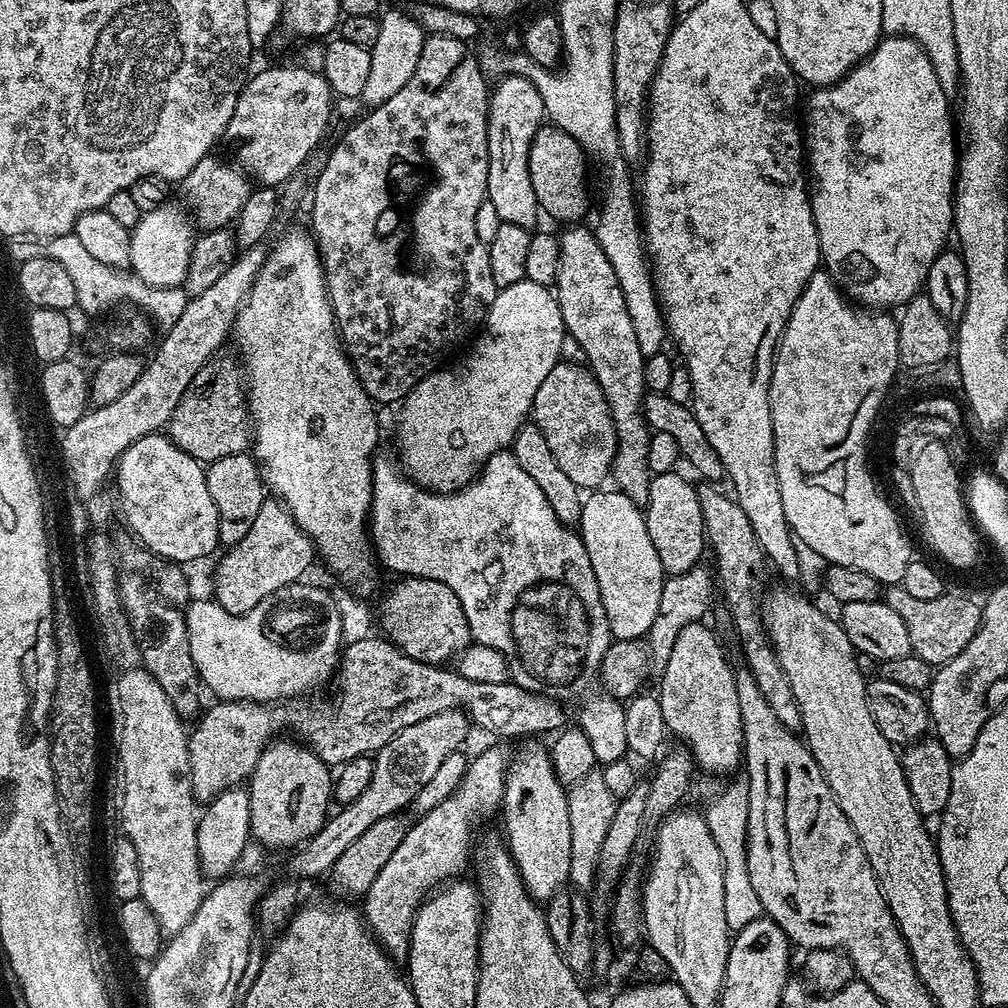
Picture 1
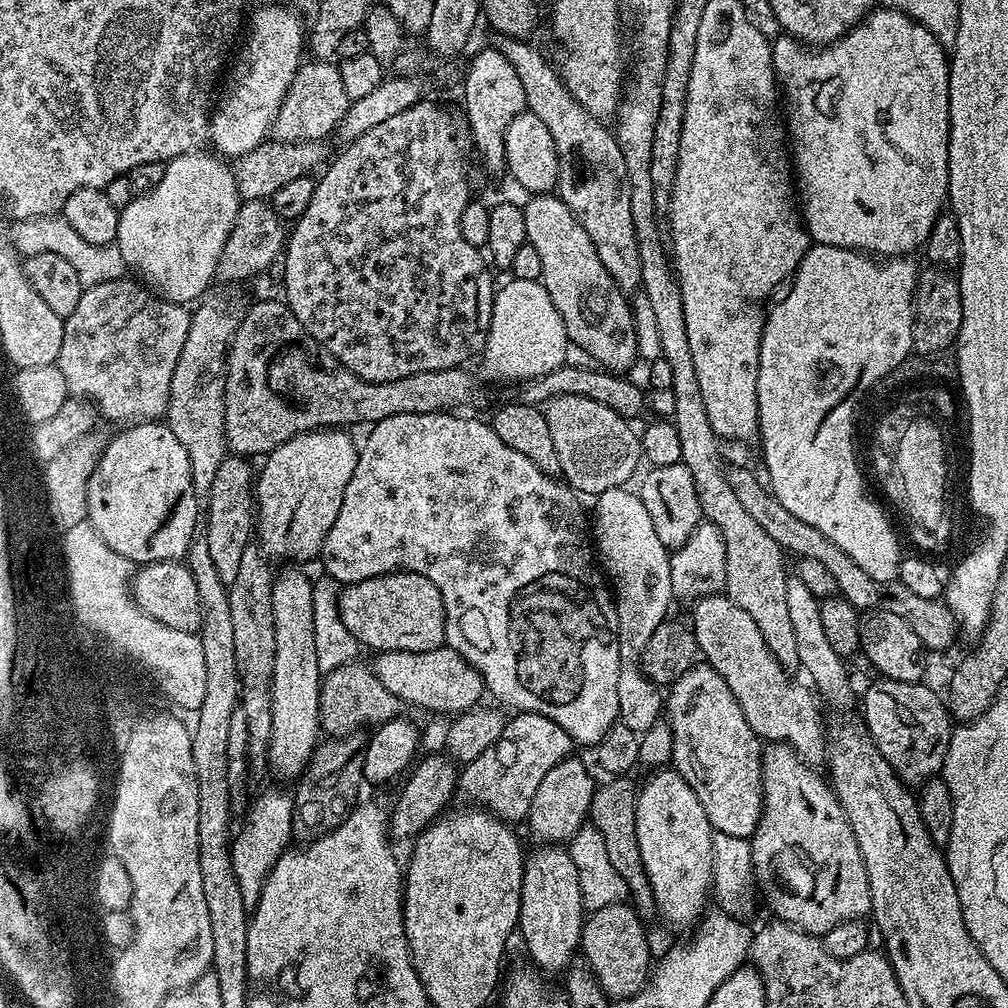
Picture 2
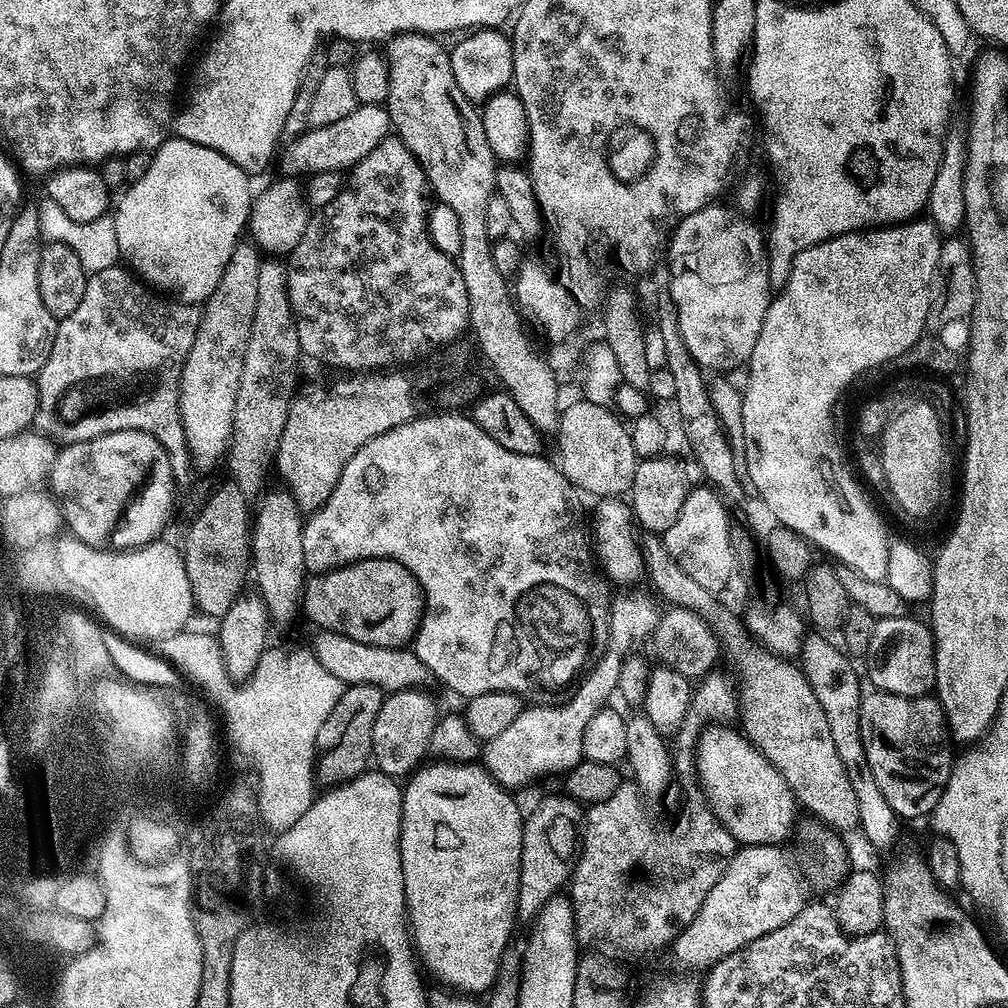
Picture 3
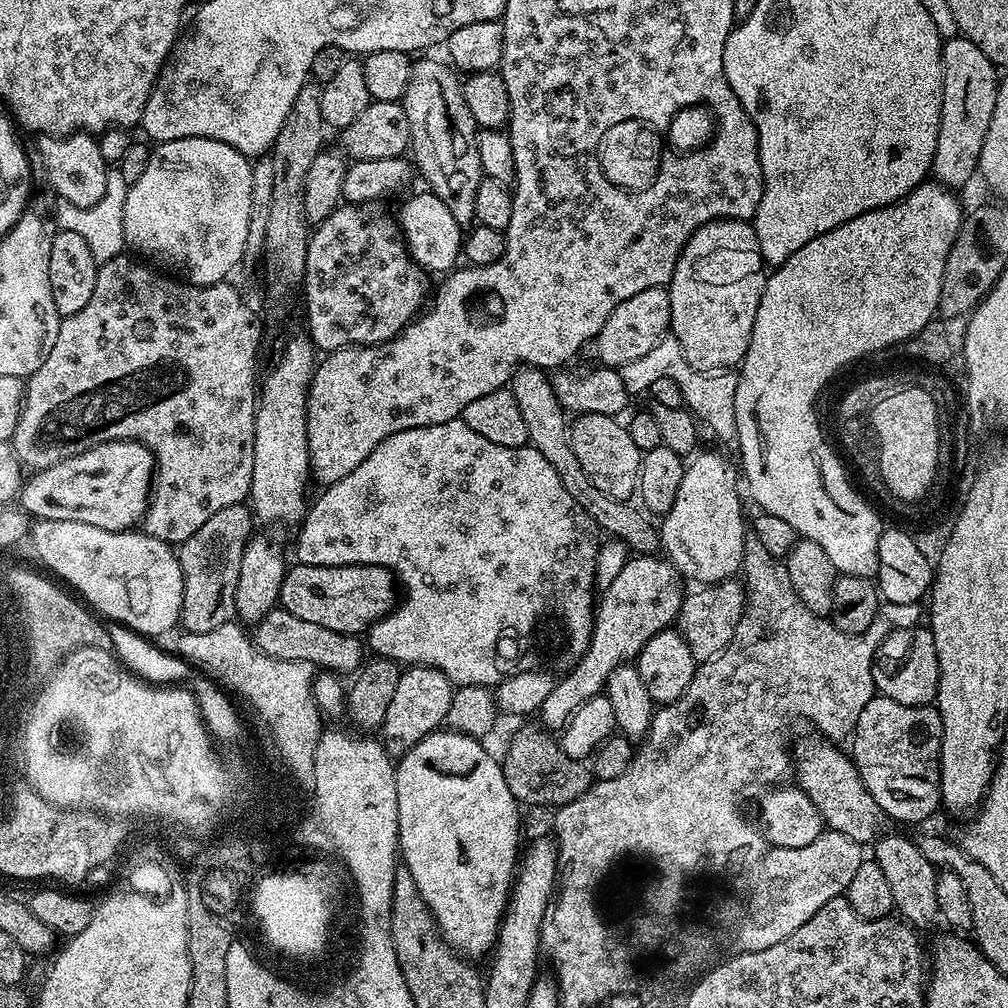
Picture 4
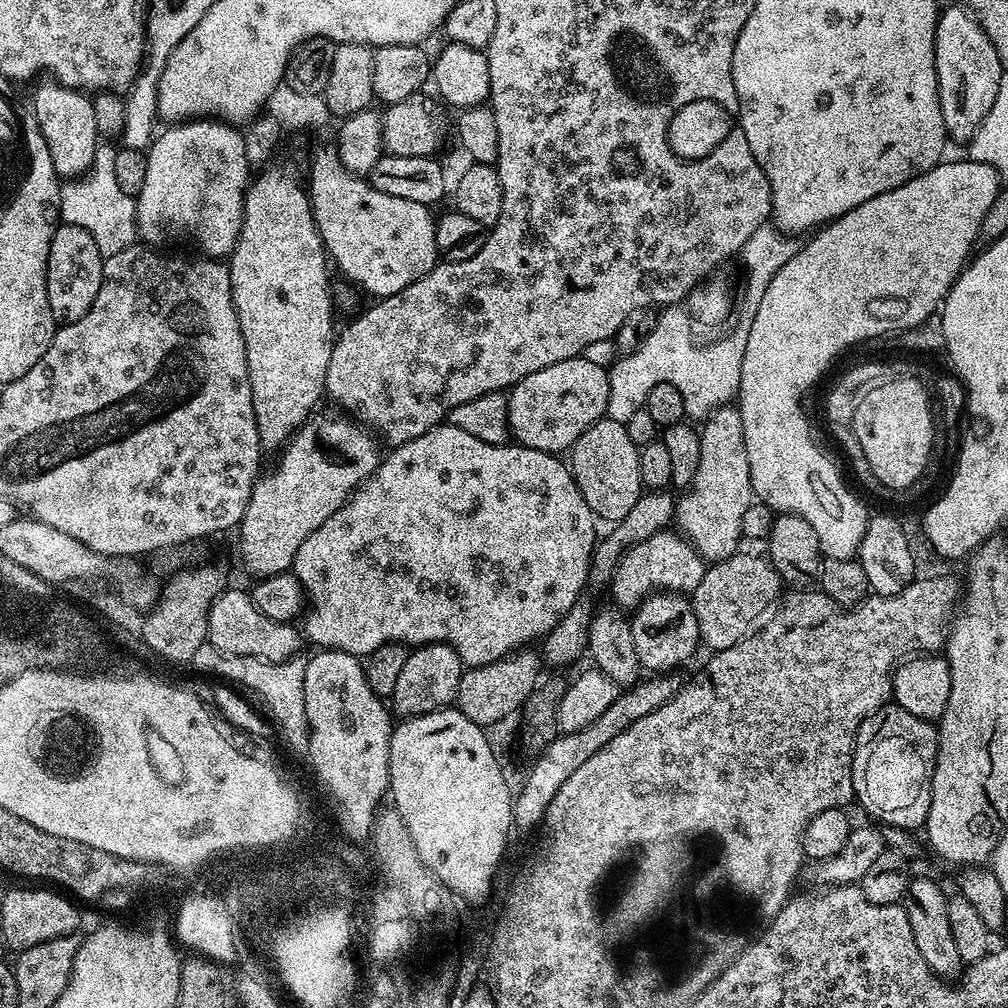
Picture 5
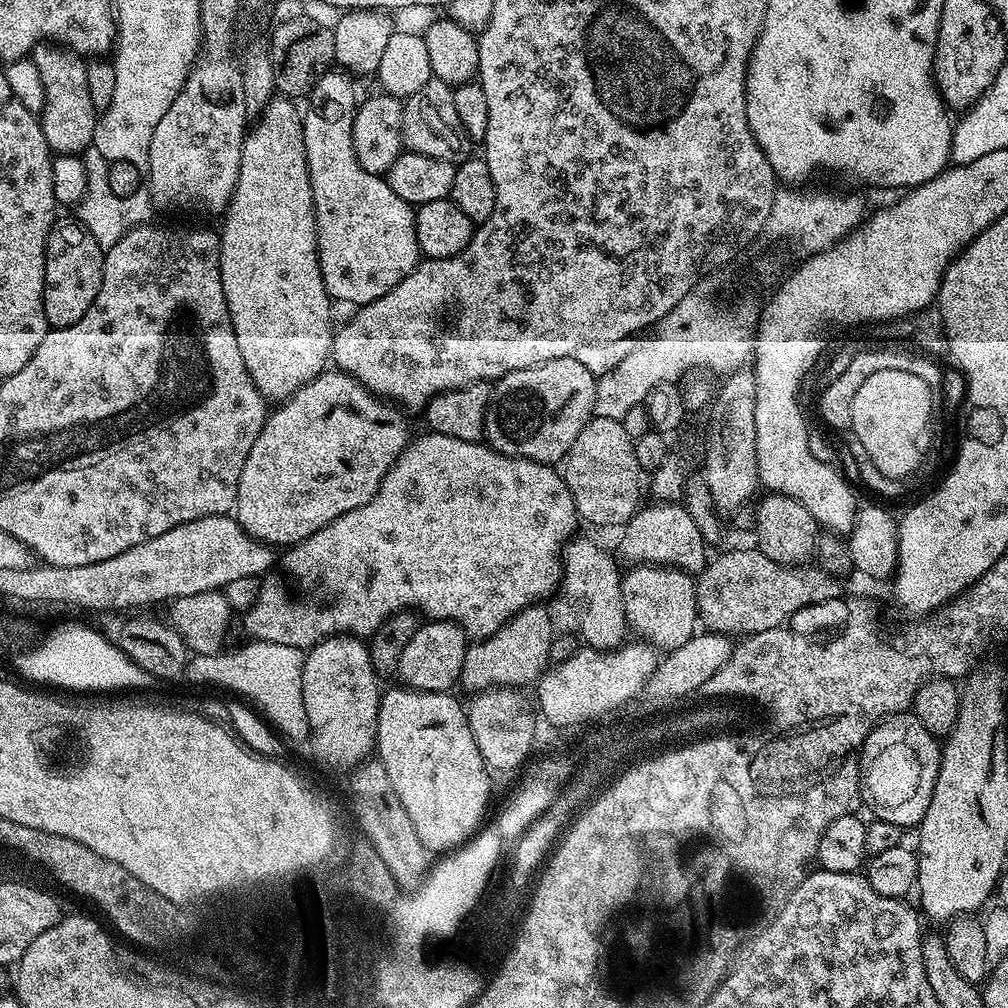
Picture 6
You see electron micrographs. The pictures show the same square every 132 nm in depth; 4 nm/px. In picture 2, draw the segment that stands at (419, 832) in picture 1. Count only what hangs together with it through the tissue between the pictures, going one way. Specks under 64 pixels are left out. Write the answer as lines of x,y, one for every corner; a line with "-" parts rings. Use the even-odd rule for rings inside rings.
522,712
513,717
513,720
511,717
505,723
502,738
498,738
498,742
494,742
494,746
482,750
482,754
478,754
478,758
474,758
459,769
458,792
461,797
464,795
468,799
465,801
476,806
483,806
505,822
513,822
512,820
524,822
527,821
528,811
534,802
534,794
538,790
542,778
546,778
547,772
552,767
558,766
558,762
567,760
573,755
574,741
568,737
566,730
562,730
562,726
558,726
558,722
537,712

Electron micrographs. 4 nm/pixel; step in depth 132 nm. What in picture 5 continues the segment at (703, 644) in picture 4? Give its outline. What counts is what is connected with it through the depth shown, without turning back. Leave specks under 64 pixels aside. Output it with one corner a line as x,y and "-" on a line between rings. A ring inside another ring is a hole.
743,552
709,563
702,574
702,582
698,582
690,594
694,618
698,618
700,639
705,645
709,644
709,649
729,648
743,640
757,627
756,619
760,615
763,617
769,611
767,608
772,603
773,607
781,595
782,581
771,560
763,555
751,556

